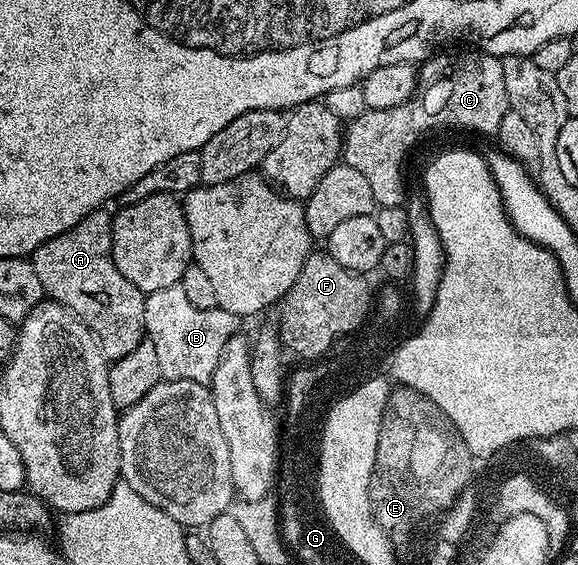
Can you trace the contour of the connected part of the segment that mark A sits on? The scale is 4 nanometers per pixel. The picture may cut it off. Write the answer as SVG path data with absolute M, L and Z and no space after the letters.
M107 210L90 212L88 216L81 218L81 222L77 222L77 226L73 226L69 230L57 234L57 238L49 238L49 242L45 242L36 252L31 253L29 259L33 270L37 270L37 278L41 278L41 286L43 287L44 293L46 293L54 303L61 304L64 308L69 309L70 312L94 334L95 341L99 343L99 348L103 351L103 356L109 362L114 362L125 358L125 354L131 353L131 351L145 339L145 302L147 298L140 288L133 286L133 282L129 282L125 278L125 274L121 274L121 270L117 270L117 266L113 262L113 258L111 257L111 218L112 213L110 211L107 212Z

